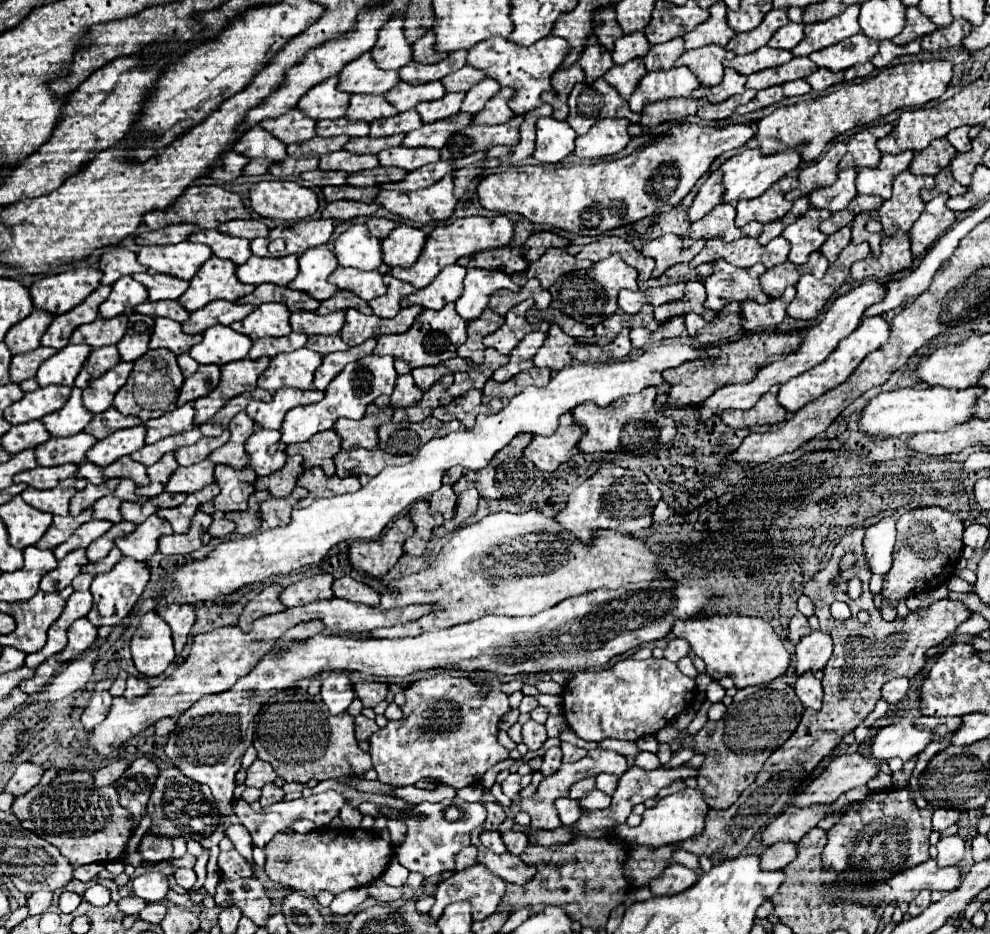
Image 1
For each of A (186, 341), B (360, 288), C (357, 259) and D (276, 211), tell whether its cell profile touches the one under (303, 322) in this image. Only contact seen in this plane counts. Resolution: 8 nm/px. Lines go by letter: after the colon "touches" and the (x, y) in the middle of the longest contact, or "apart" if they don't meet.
A: apart
B: apart
C: apart
D: apart

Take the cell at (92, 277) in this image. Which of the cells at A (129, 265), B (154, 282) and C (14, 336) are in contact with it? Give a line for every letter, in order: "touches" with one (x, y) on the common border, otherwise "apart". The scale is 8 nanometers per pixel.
A: touches (101, 274)
B: apart
C: touches (44, 311)

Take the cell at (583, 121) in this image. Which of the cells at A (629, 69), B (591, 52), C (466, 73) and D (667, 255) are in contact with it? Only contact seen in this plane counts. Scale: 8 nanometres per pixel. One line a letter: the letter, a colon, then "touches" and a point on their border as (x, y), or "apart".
A: touches (614, 88)
B: touches (593, 81)
C: apart
D: apart

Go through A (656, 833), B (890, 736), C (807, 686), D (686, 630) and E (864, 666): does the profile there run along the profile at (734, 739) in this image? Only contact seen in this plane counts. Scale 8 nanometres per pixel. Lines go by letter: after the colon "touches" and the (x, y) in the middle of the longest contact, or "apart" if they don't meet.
A: touches (703, 798)
B: apart
C: touches (799, 699)
D: touches (758, 684)
E: touches (762, 766)

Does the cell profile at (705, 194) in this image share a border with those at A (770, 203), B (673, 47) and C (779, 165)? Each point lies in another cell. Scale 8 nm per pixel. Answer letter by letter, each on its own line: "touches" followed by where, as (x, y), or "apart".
A: apart
B: apart
C: touches (721, 185)

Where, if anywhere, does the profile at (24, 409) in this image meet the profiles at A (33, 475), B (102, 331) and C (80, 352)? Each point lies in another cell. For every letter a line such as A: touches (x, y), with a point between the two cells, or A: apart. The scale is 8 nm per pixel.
A: apart
B: apart
C: touches (56, 384)

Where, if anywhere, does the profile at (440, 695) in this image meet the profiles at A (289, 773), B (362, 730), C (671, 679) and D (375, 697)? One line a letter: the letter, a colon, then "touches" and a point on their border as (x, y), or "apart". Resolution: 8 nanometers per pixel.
A: touches (371, 758)
B: touches (373, 733)
C: apart
D: apart

